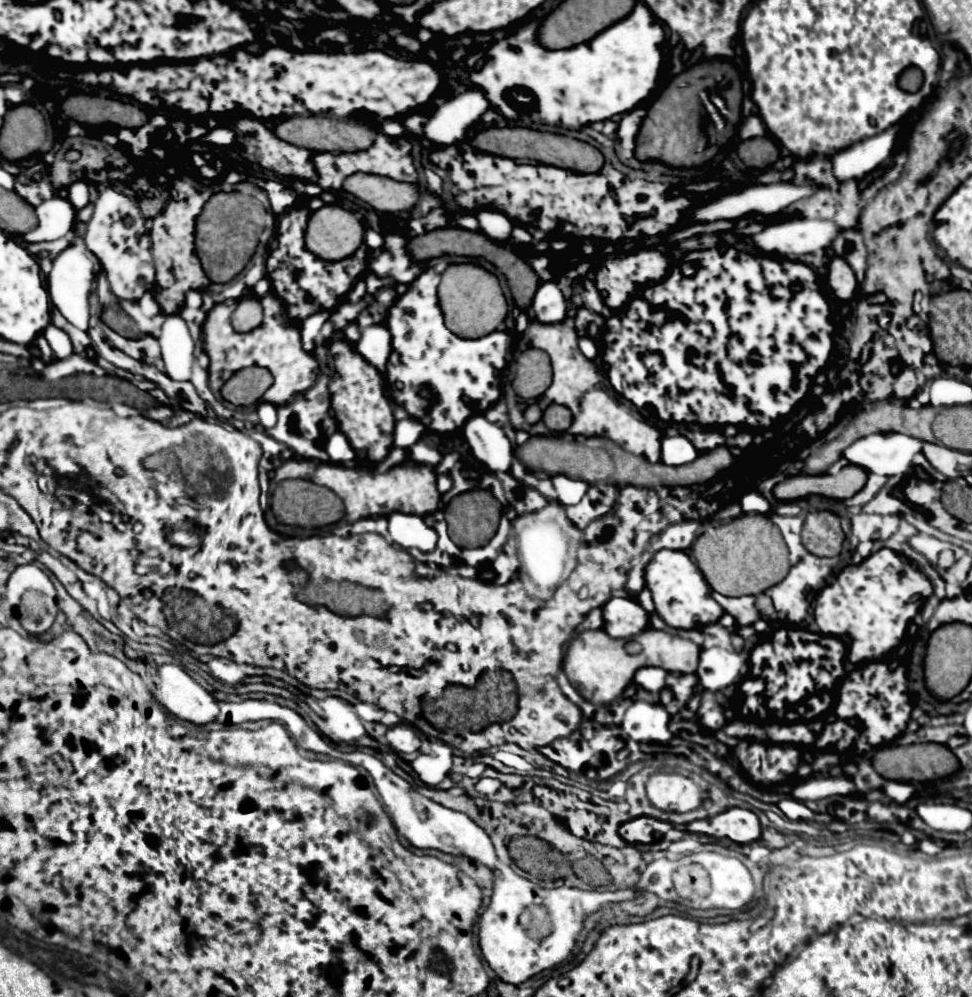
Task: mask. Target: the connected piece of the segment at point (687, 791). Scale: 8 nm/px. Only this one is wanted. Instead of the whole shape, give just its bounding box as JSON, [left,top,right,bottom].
[647,774,701,812]

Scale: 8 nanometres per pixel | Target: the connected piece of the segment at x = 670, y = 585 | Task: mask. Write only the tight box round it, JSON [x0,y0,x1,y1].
[645,550,723,630]

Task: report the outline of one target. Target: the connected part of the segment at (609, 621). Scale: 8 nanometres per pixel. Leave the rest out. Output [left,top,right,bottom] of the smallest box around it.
[603,598,649,638]

